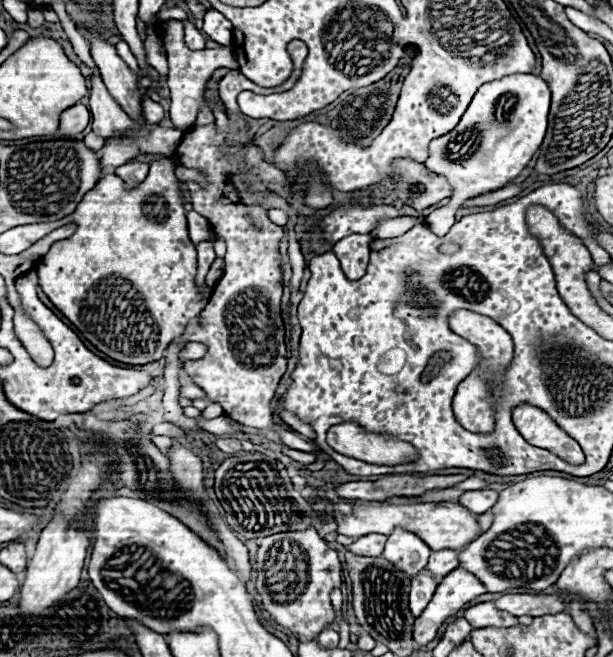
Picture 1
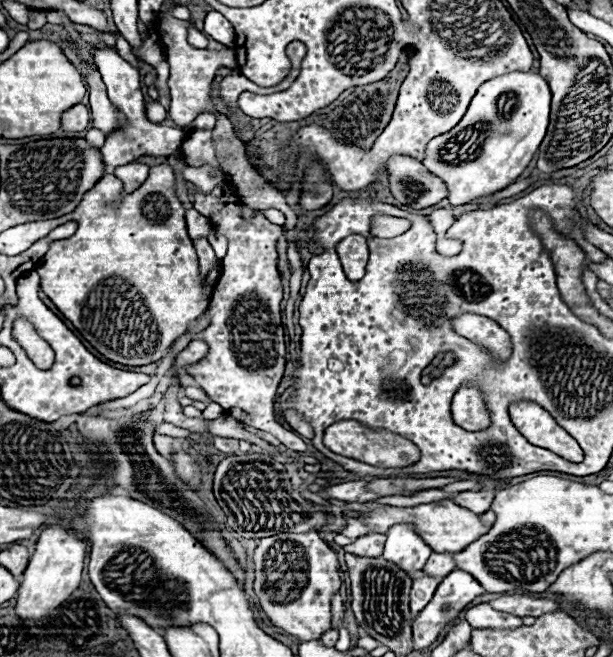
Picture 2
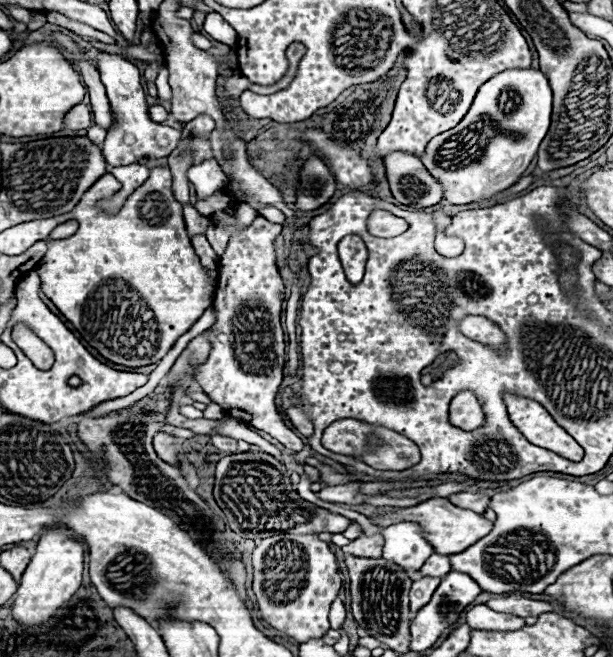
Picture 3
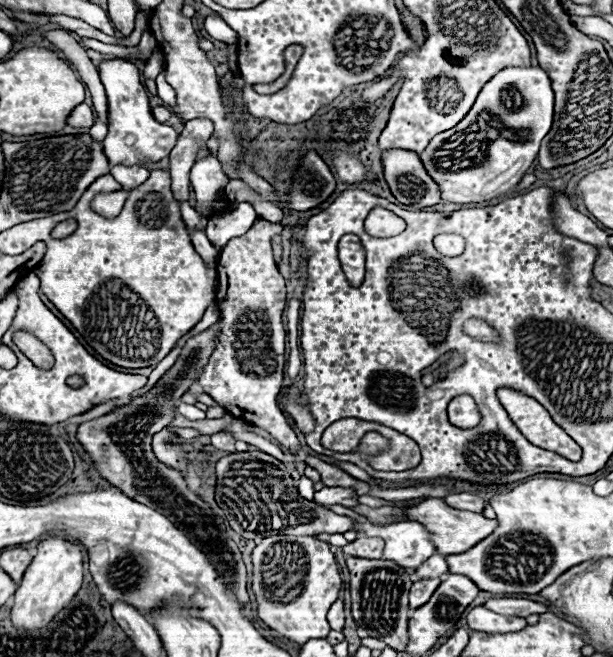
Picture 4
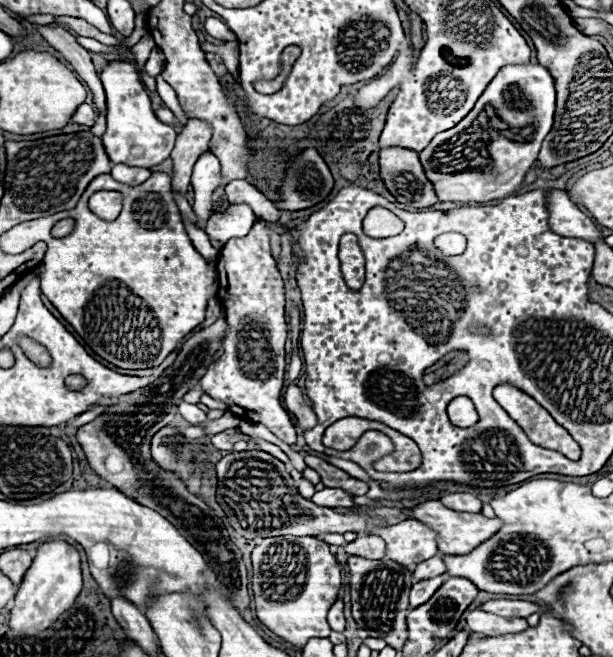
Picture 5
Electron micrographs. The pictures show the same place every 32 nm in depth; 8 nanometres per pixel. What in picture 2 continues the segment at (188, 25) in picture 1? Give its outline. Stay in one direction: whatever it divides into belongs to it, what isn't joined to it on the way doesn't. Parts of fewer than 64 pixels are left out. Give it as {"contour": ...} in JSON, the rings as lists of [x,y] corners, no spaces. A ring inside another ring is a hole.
{"contour":[[[190,26],[188,42],[190,42],[194,48],[202,48],[202,50],[206,50],[206,48],[208,48],[208,38],[206,38],[200,30],[196,30],[194,26]]]}

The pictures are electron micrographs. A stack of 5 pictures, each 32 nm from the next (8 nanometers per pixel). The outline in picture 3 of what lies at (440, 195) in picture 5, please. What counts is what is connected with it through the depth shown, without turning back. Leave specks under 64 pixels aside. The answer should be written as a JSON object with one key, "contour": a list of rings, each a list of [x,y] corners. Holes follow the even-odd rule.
{"contour":[[[512,68],[496,74],[490,78],[480,92],[474,98],[474,104],[470,106],[468,114],[462,118],[458,126],[454,126],[450,132],[442,132],[442,136],[434,136],[430,144],[426,146],[426,152],[422,154],[422,162],[428,168],[428,172],[438,178],[438,182],[444,188],[444,200],[450,204],[468,204],[468,202],[480,202],[486,198],[492,198],[510,186],[514,186],[524,170],[534,160],[538,146],[542,138],[546,136],[550,128],[550,116],[552,116],[552,90],[548,84],[548,78],[538,68]],[[446,150],[454,158],[444,158],[448,164],[438,164],[438,152]]]}

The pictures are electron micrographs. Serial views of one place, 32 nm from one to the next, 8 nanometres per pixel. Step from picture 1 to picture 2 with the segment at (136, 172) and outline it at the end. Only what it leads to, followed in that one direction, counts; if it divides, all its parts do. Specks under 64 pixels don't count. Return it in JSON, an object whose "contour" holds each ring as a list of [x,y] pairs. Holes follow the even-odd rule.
{"contour":[[[132,162],[132,164],[126,164],[126,166],[118,166],[118,168],[114,168],[114,176],[124,182],[124,194],[130,194],[146,180],[148,166],[146,164],[138,164],[138,162]]]}

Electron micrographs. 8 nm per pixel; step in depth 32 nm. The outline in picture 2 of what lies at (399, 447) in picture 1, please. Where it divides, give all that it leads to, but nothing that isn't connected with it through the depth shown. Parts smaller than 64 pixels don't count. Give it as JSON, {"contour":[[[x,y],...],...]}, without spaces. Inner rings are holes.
{"contour":[[[341,420],[329,426],[325,430],[323,441],[331,451],[356,458],[356,460],[364,460],[366,464],[376,466],[376,468],[404,468],[404,466],[412,466],[420,460],[420,452],[414,444],[410,444],[410,440],[406,440],[394,432],[366,428],[364,424],[354,422],[354,420]]]}

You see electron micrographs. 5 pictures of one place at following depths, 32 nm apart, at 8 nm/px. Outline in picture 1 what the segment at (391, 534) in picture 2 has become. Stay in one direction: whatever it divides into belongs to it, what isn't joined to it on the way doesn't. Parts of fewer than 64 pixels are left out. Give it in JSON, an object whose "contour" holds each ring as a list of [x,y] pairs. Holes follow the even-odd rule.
{"contour":[[[394,528],[386,540],[384,558],[390,560],[396,568],[402,568],[408,576],[422,572],[430,558],[430,548],[410,530]]]}

